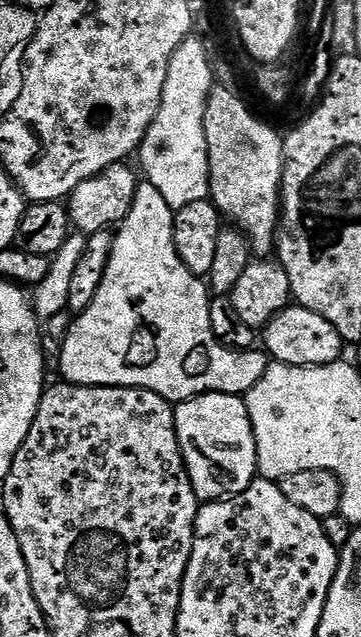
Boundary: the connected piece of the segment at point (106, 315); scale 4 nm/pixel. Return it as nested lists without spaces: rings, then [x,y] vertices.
[[[147,182],[138,183],[135,202],[131,206],[127,218],[122,220],[116,229],[111,258],[107,262],[107,274],[103,274],[103,283],[95,294],[95,302],[91,302],[91,306],[87,306],[87,310],[80,312],[72,321],[65,339],[60,341],[61,372],[65,375],[62,377],[68,383],[82,384],[88,388],[146,388],[152,392],[158,392],[165,400],[180,402],[196,396],[203,396],[206,392],[222,392],[223,394],[244,397],[245,393],[250,392],[263,378],[263,374],[268,370],[271,363],[270,357],[264,351],[228,348],[220,344],[215,338],[215,334],[211,330],[211,310],[209,309],[211,292],[202,277],[191,274],[191,270],[187,270],[187,266],[183,266],[183,258],[179,258],[179,254],[175,250],[174,215],[175,210],[171,206],[167,206],[163,194],[159,194],[159,190],[155,190],[155,186],[151,186]]]

